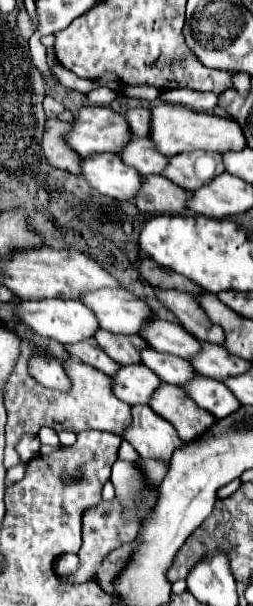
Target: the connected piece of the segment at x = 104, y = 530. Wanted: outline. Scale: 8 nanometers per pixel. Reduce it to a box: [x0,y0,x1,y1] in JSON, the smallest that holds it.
[61,499,139,583]

